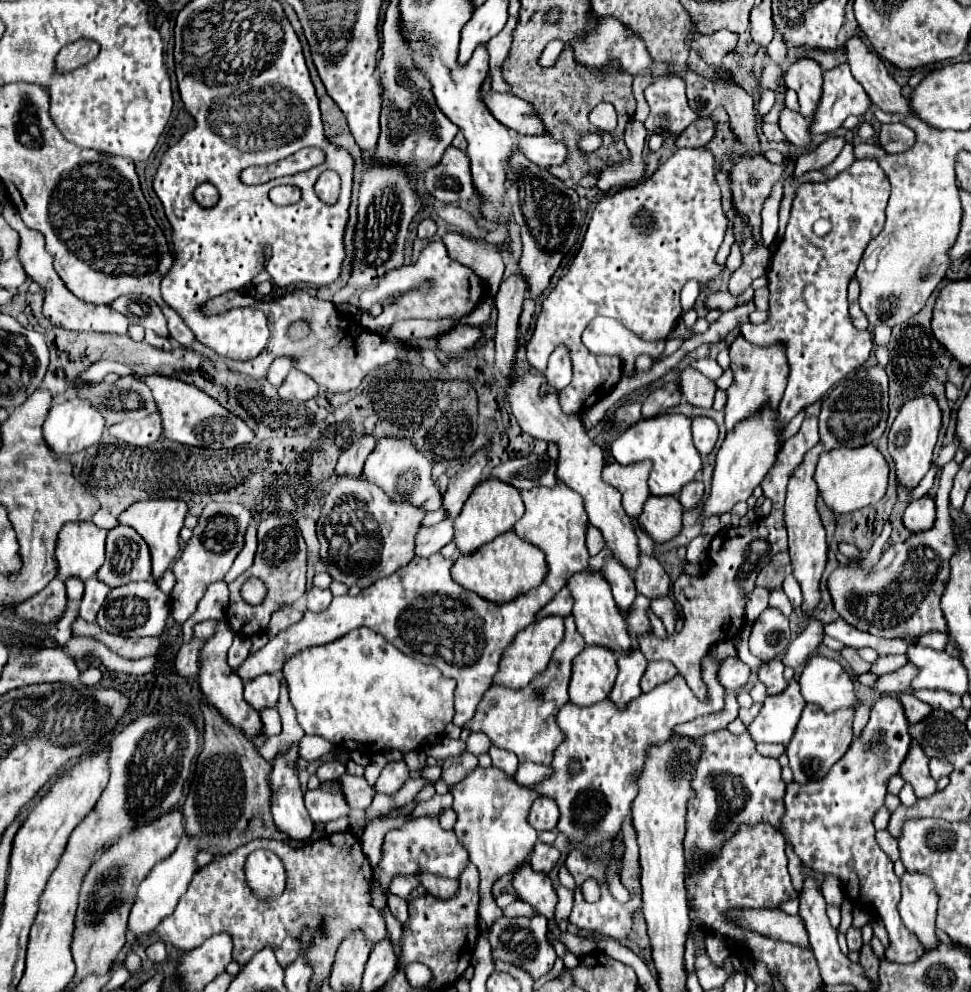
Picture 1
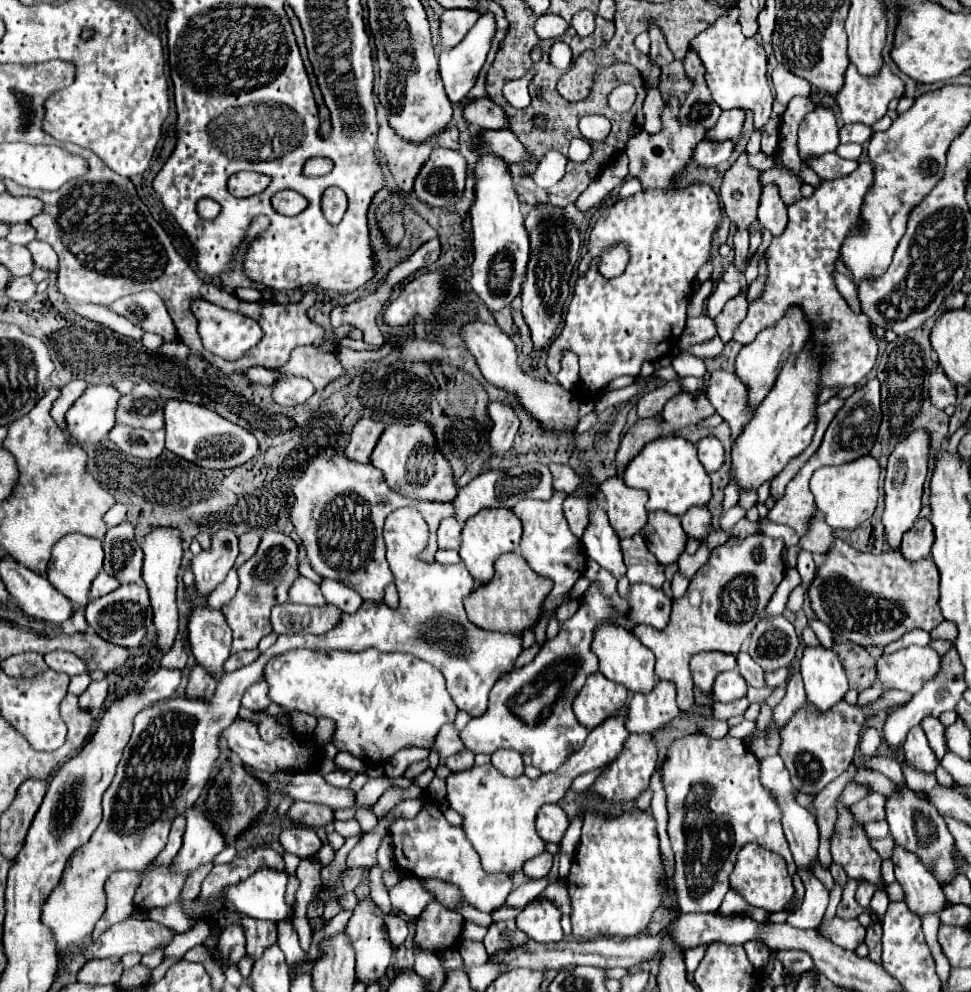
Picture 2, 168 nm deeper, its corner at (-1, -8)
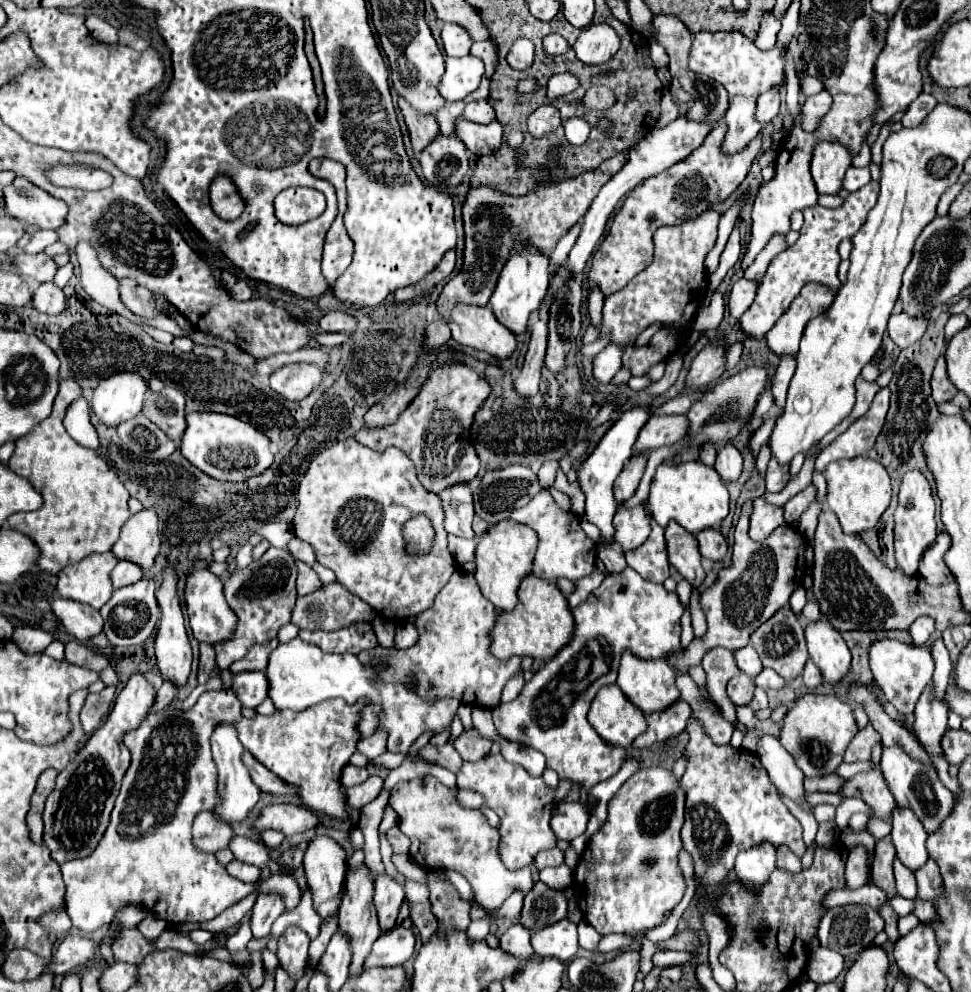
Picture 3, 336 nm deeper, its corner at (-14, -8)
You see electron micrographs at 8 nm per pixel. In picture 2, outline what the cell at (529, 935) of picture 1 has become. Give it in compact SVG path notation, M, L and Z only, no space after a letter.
M507 920L507 922L495 922L489 926L489 932L483 940L487 952L497 952L503 948L511 948L513 944L523 944L527 938L523 936L523 932L517 930L515 920Z

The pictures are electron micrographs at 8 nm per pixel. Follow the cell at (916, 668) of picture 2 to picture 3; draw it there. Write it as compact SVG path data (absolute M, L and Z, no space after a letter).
M882 640L870 646L870 668L876 684L886 694L886 700L900 712L910 716L912 706L920 698L922 690L930 684L934 672L934 658L928 648L918 648L898 640Z

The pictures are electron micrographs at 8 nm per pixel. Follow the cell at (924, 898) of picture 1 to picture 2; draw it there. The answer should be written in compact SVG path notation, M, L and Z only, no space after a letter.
M895 844L891 860L895 866L895 878L903 886L905 904L911 908L911 912L923 916L927 912L941 912L945 908L947 900L941 884L931 872L927 872L919 856Z

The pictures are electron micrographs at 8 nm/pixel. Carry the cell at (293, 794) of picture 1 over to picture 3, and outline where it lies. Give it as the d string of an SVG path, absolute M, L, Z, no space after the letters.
M316 836L304 854L304 870L316 912L324 918L338 910L344 880L346 880L346 852L330 836Z

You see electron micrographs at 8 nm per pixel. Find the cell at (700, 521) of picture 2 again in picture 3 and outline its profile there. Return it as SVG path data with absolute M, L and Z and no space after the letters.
M706 528L704 532L698 532L696 534L696 540L698 540L698 548L700 548L700 554L708 560L720 560L724 558L726 554L726 538L722 536L720 530L714 530L714 528Z

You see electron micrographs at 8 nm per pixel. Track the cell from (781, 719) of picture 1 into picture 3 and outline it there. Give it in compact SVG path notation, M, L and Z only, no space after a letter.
M812 660L806 662L806 668L802 672L802 678L804 678L806 688L818 688L822 684L822 674L820 674L820 670L816 668L816 664Z

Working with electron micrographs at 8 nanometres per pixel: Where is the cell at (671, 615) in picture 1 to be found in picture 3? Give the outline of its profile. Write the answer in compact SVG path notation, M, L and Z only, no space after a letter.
M632 568L620 574L606 574L588 600L572 610L576 626L570 642L524 684L516 700L492 710L496 732L502 738L536 748L546 756L546 768L556 770L560 778L581 784L580 802L591 814L594 808L588 805L589 789L620 770L626 750L604 744L598 732L592 730L586 718L590 702L604 684L616 682L624 648L630 648L640 658L664 658L668 652L678 650L682 612L676 592L644 580Z

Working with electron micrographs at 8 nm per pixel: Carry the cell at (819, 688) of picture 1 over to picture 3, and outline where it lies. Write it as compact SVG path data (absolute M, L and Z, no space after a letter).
M818 620L806 626L808 654L820 668L824 684L838 684L852 664L852 654L840 636L826 620Z

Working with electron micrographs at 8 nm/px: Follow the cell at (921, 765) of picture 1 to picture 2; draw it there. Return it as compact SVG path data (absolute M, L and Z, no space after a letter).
M915 726L909 730L903 750L905 750L907 764L911 764L915 768L923 768L923 772L935 772L939 760L937 760L935 752L929 748L927 736L921 726Z

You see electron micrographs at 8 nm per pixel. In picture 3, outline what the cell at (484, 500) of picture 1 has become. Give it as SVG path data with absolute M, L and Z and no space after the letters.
M502 520L488 528L486 534L478 538L476 546L476 582L482 594L496 606L498 612L512 610L516 606L516 592L526 574L532 572L532 560L536 554L538 536L524 524L514 524L514 520Z

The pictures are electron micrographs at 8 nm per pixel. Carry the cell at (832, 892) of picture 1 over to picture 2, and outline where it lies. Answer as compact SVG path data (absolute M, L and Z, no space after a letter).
M851 764L849 770L839 776L837 780L833 780L823 792L819 792L815 796L813 808L815 808L815 818L817 818L817 826L819 826L819 860L825 868L829 868L831 864L831 836L835 832L835 822L837 822L837 798L841 794L841 790L849 784L849 780L855 776L857 768Z

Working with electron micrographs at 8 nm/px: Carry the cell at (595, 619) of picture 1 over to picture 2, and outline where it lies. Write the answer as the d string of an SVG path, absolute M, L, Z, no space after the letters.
M603 624L603 628L599 628L599 632L595 632L595 640L593 640L593 652L599 658L599 670L605 678L623 684L629 692L651 692L657 684L657 676L655 676L655 656L651 654L649 648L643 648L643 644L639 644L639 640L627 632L625 628L615 628L615 624Z

